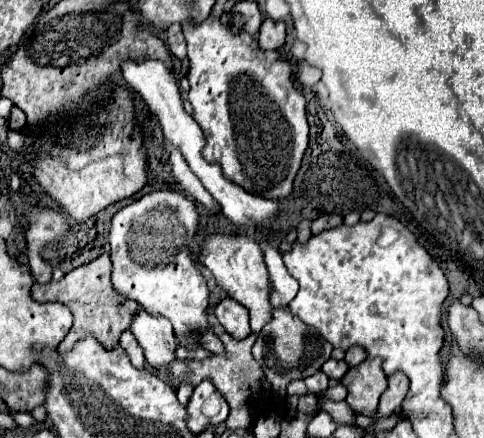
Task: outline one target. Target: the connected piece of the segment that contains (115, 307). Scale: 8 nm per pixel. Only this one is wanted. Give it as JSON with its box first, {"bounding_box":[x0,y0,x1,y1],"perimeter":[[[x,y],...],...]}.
{"bounding_box":[32,254,140,354],"perimeter":[[[102,254],[96,260],[70,270],[58,282],[56,280],[50,280],[48,284],[34,282],[32,298],[36,302],[62,302],[70,308],[70,312],[74,316],[74,326],[70,328],[66,338],[58,344],[60,354],[70,352],[78,340],[84,340],[84,336],[94,336],[104,348],[112,350],[112,348],[118,346],[120,334],[130,328],[130,324],[132,324],[136,312],[140,310],[140,306],[134,300],[124,298],[122,294],[118,294],[112,288],[110,272],[112,272],[110,256]]]}

